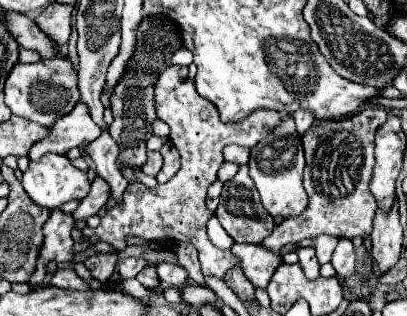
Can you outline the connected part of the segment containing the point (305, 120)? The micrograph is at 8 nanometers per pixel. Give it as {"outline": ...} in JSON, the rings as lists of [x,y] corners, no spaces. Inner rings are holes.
{"outline":[[[296,110],[296,112],[292,112],[290,116],[294,118],[294,122],[296,122],[296,128],[298,128],[298,134],[300,134],[300,136],[302,136],[302,134],[312,126],[312,122],[314,122],[312,112],[308,112],[308,110]]]}

